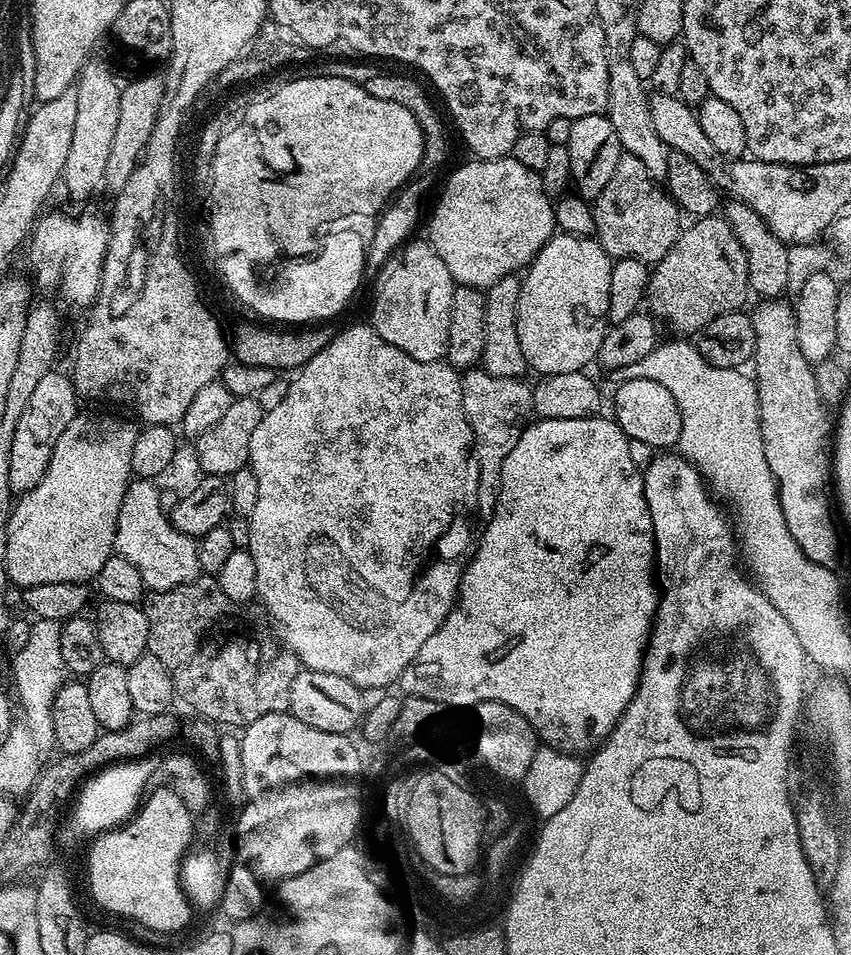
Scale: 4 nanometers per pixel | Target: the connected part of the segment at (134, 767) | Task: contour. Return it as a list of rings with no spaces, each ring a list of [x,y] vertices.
[[[148,756],[118,761],[87,777],[79,787],[81,790],[66,826],[67,829],[61,832],[56,840],[57,844],[64,850],[68,849],[70,844],[80,846],[84,842],[86,844],[88,838],[113,831],[127,823],[136,814],[143,801],[151,774],[153,777],[159,773],[159,765],[155,759],[152,759],[153,757]]]

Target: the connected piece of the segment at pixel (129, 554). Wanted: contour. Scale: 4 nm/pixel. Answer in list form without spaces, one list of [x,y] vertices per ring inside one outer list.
[[[136,478],[128,485],[122,498],[122,506],[118,510],[118,526],[116,527],[115,555],[126,558],[131,562],[138,574],[142,574],[142,582],[148,592],[165,592],[183,584],[189,584],[200,579],[202,573],[198,562],[197,541],[185,532],[177,530],[172,523],[166,508],[160,505],[160,492],[155,488],[153,481],[148,478]]]

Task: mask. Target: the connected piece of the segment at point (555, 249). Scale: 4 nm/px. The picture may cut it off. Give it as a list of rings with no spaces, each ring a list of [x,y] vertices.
[[[553,235],[542,246],[522,276],[520,297],[516,303],[518,342],[529,369],[548,375],[584,372],[595,361],[598,346],[602,346],[604,333],[610,327],[608,303],[610,302],[610,270],[613,261],[595,238]]]

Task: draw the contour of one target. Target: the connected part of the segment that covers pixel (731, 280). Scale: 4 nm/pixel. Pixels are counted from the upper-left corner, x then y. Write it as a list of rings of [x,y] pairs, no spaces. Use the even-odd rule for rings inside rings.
[[[713,214],[693,219],[691,223],[688,229],[685,227],[681,231],[672,249],[654,265],[648,278],[647,311],[657,321],[668,320],[669,326],[676,331],[673,332],[676,334],[688,334],[684,332],[700,334],[708,323],[720,315],[737,311],[741,307],[740,299],[743,298],[744,292],[746,293],[745,273],[741,269],[741,273],[736,269],[736,264],[728,257],[728,248],[724,245],[724,240],[729,241],[732,234],[732,227],[727,220],[723,215]]]

